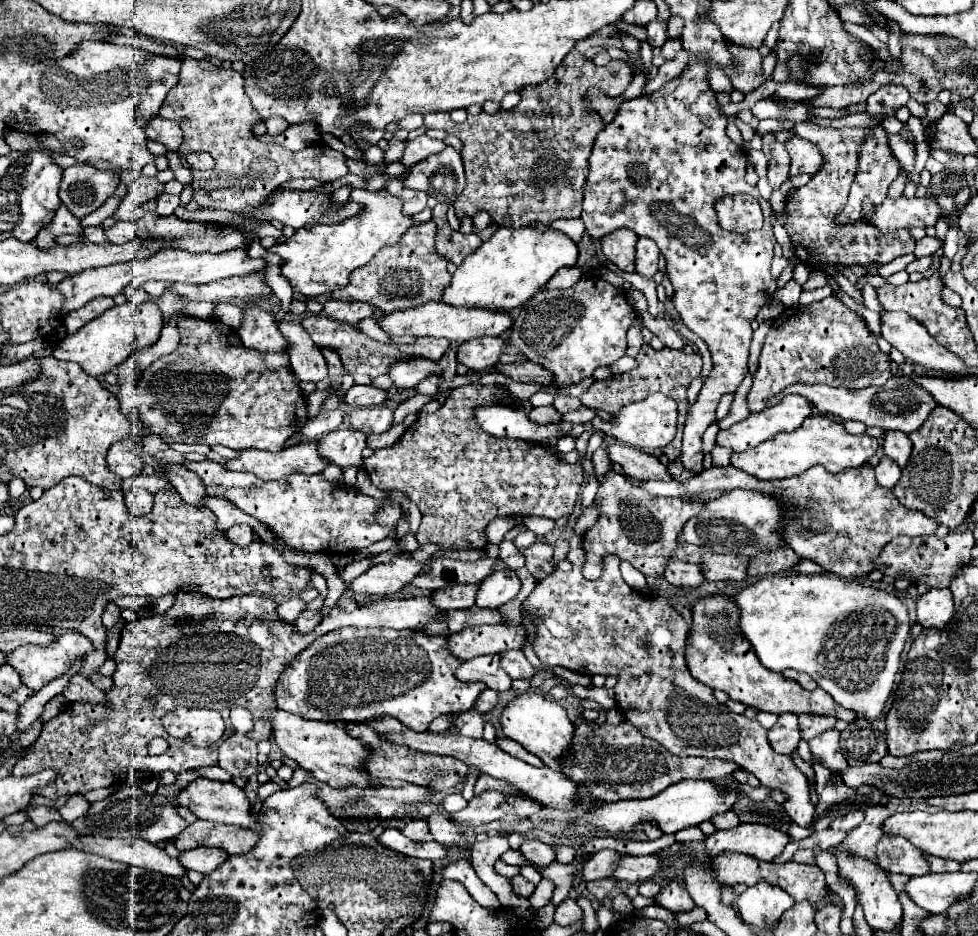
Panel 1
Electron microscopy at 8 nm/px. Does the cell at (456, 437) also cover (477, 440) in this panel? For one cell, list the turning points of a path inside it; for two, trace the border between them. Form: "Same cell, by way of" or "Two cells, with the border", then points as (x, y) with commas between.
Same cell, by way of (466, 436)

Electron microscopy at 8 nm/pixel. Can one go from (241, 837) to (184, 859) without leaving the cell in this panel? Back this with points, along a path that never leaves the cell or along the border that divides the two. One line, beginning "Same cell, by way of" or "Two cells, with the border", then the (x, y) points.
Two cells, with the border (181, 853), (185, 852), (186, 850), (193, 850), (194, 848), (199, 847), (214, 847), (221, 848), (223, 851), (226, 851), (227, 855)

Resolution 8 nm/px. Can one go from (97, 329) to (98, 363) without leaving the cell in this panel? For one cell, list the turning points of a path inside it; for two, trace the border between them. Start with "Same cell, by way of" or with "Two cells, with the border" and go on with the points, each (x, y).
Same cell, by way of (101, 347)

